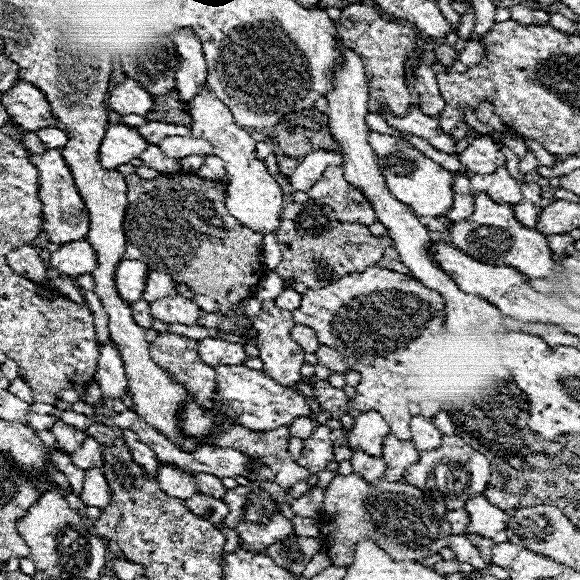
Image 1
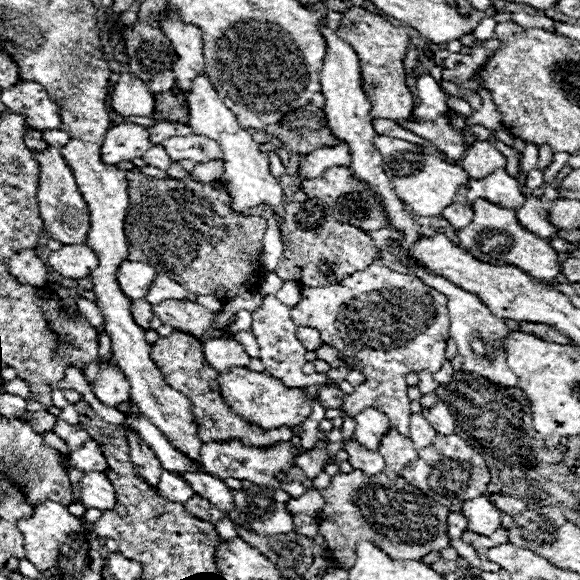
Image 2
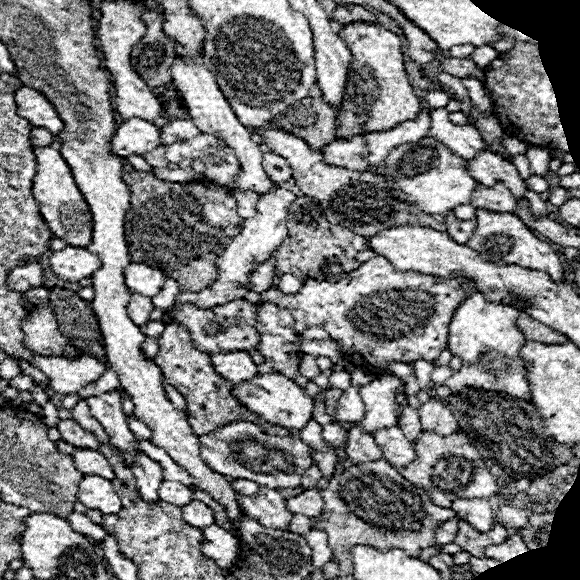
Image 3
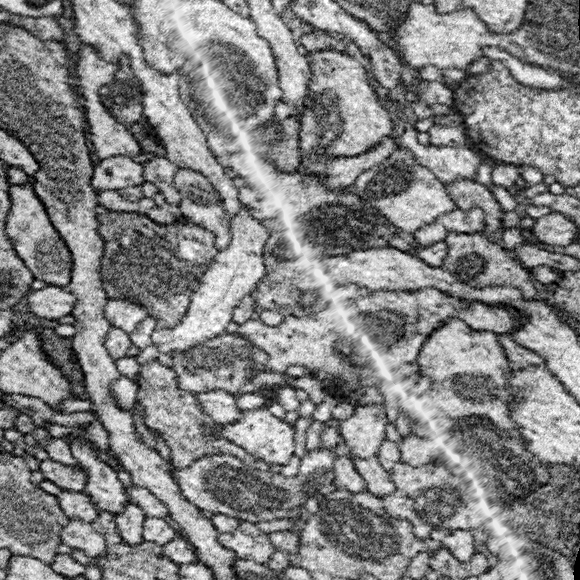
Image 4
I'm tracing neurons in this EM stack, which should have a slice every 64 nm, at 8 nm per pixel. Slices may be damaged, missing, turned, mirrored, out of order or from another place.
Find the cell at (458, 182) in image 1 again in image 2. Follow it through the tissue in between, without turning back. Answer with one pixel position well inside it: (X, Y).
(459, 215)

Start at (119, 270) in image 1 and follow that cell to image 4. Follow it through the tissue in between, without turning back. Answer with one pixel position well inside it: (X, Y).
(123, 315)

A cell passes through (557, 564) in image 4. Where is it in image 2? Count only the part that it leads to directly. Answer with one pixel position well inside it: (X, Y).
(545, 530)

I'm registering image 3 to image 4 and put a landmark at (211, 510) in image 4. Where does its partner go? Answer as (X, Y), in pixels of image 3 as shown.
(230, 474)

